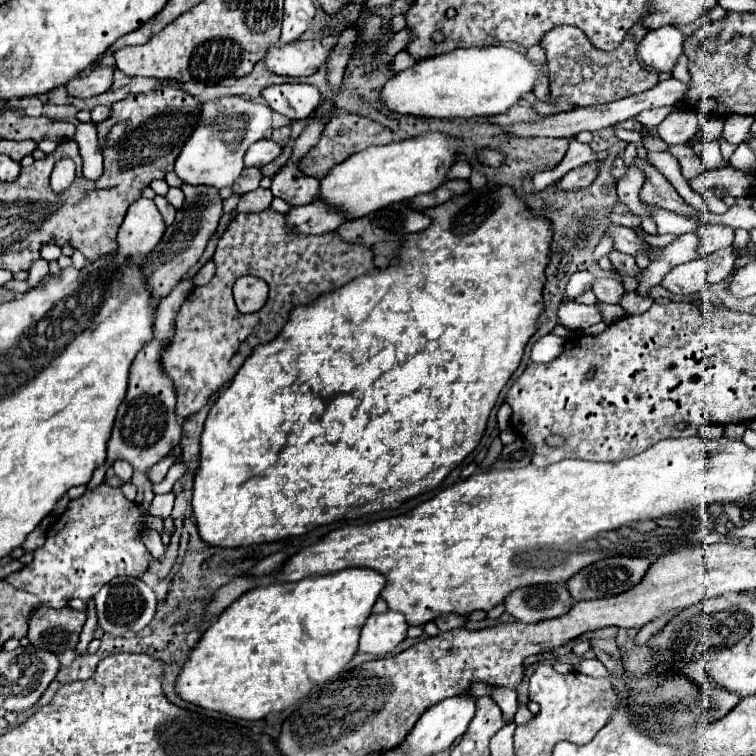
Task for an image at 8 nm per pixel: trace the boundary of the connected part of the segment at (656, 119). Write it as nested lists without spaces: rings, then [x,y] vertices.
[[[659,107],[659,109],[643,111],[643,113],[639,113],[639,115],[635,117],[635,121],[639,121],[639,123],[645,125],[645,127],[657,127],[657,125],[667,117],[667,113],[673,111],[673,109],[675,109],[675,107]]]

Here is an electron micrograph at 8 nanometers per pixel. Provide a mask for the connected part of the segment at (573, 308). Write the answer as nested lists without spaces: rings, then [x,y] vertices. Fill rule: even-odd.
[[[567,301],[559,307],[559,321],[567,329],[587,329],[599,321],[603,321],[601,309],[597,303],[579,305],[575,301]]]

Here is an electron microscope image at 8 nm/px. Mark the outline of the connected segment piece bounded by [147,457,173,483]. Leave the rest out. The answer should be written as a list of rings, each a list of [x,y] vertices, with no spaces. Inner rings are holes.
[[[165,457],[165,459],[161,459],[159,463],[155,463],[151,469],[147,469],[147,477],[151,479],[151,483],[163,481],[163,477],[167,475],[167,471],[169,471],[171,465],[173,465],[173,459],[171,459],[171,457]]]

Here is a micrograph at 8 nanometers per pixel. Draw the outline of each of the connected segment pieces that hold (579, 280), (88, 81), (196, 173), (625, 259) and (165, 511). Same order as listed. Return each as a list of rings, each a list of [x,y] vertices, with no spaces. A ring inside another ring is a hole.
[[[577,271],[577,273],[571,275],[571,279],[569,279],[565,295],[567,295],[569,299],[581,295],[581,293],[585,293],[585,291],[591,289],[593,281],[595,281],[595,275],[593,275],[593,273],[589,273],[589,271]]]
[[[99,65],[89,73],[81,73],[79,77],[67,83],[69,95],[73,97],[95,97],[109,91],[113,85],[113,67]]]
[[[239,95],[217,97],[203,105],[203,115],[199,119],[197,129],[181,149],[181,155],[175,161],[177,177],[187,185],[207,185],[215,189],[231,187],[233,181],[243,171],[243,157],[247,149],[271,135],[273,129],[273,111],[269,105],[247,101]]]
[[[611,251],[611,253],[609,253],[609,259],[611,259],[611,263],[613,263],[615,273],[619,273],[619,275],[635,277],[635,275],[641,273],[641,269],[637,267],[637,263],[635,263],[635,259],[633,259],[631,255],[625,255],[625,253],[621,253],[621,251]]]
[[[165,493],[165,495],[155,495],[149,508],[149,514],[161,519],[167,519],[173,511],[173,501],[175,493]]]

